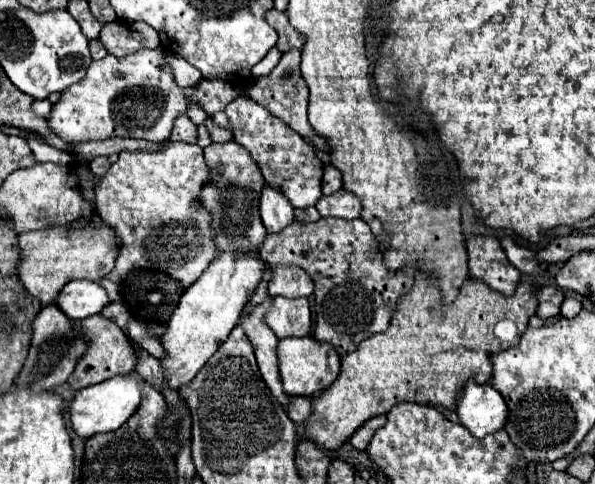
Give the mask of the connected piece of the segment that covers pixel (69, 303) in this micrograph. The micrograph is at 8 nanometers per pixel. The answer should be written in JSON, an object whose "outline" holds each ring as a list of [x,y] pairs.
{"outline":[[[72,280],[62,288],[54,302],[60,304],[60,308],[64,308],[64,312],[68,312],[68,316],[74,320],[84,320],[88,316],[100,314],[102,308],[110,304],[110,298],[100,282]]]}

